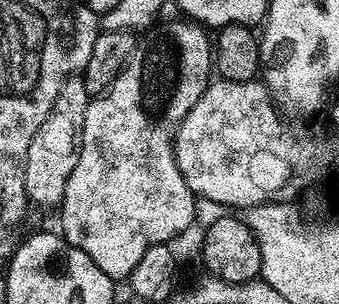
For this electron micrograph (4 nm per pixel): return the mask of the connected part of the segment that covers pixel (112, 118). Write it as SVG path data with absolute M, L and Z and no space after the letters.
M183 17L178 18L173 20L172 23L160 22L158 25L152 26L142 36L144 39L138 40L135 52L131 54L130 61L123 66L122 73L107 86L103 94L94 96L88 102L85 109L85 121L83 122L83 138L79 140L77 165L73 165L73 173L69 173L69 181L65 185L61 204L61 212L63 211L61 234L68 243L71 243L77 249L81 249L81 253L85 253L85 257L89 257L89 261L93 261L93 265L97 265L97 269L101 269L101 273L105 273L113 281L126 280L131 274L133 265L137 265L137 261L141 261L141 257L145 257L145 249L149 249L158 243L170 244L171 239L177 238L195 219L197 196L195 192L189 189L189 185L175 160L175 135L185 121L187 114L193 109L193 105L197 105L197 101L203 96L203 90L206 89L208 83L212 82L213 39L210 34L206 35L208 32L200 24L188 21Z

